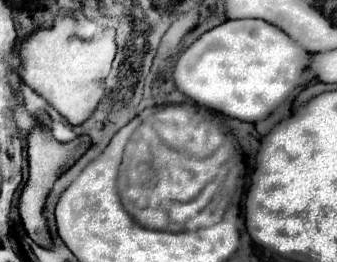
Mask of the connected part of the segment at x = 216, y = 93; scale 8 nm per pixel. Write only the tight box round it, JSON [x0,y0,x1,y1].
[173,21,307,123]

